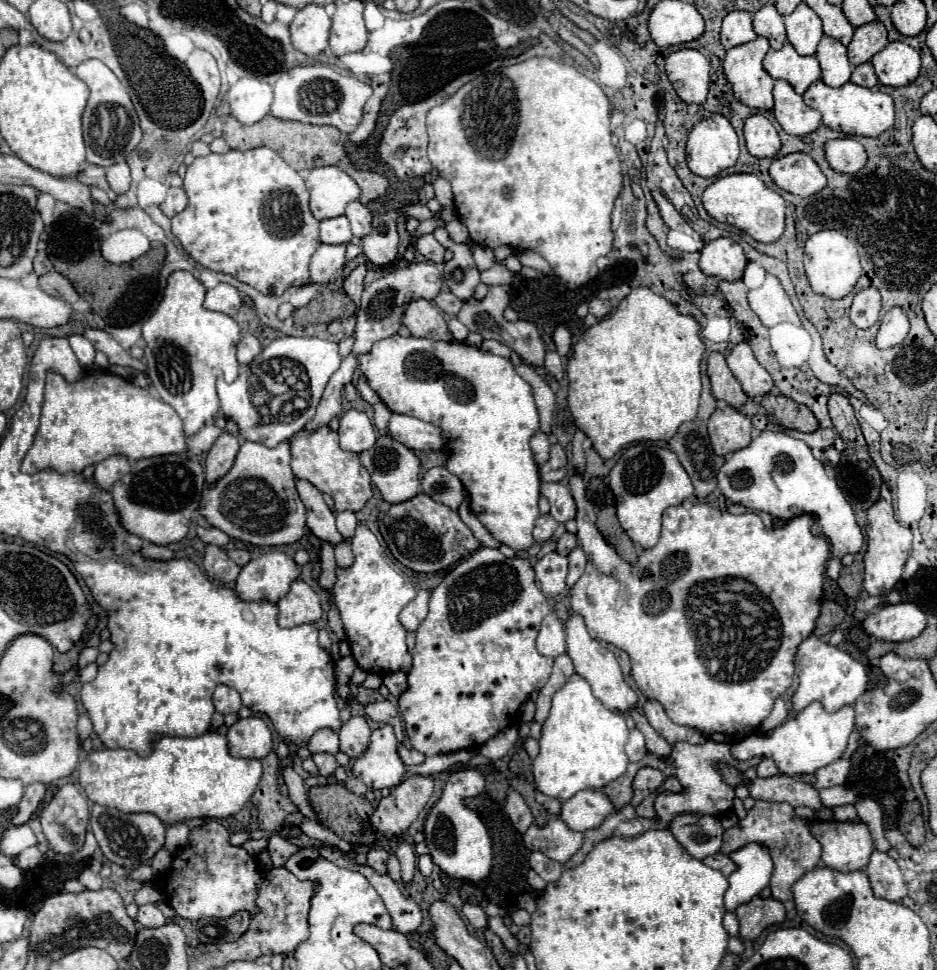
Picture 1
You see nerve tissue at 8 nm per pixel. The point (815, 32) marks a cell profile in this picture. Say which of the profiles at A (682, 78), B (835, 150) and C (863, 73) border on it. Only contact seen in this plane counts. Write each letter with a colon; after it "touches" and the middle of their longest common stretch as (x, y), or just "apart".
A: apart
B: apart
C: apart

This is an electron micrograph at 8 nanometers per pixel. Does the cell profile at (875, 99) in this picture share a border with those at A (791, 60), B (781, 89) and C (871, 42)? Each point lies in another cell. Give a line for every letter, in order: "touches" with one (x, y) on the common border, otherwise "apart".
A: touches (809, 85)
B: touches (812, 108)
C: apart

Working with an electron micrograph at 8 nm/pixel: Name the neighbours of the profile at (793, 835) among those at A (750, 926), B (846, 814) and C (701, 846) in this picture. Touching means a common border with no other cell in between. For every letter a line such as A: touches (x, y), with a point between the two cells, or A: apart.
A: touches (777, 899)
B: apart
C: touches (722, 841)

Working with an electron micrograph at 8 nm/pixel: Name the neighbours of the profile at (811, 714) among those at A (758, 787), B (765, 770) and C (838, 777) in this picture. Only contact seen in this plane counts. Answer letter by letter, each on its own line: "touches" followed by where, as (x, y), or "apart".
A: touches (789, 774)
B: touches (773, 762)
C: touches (827, 764)

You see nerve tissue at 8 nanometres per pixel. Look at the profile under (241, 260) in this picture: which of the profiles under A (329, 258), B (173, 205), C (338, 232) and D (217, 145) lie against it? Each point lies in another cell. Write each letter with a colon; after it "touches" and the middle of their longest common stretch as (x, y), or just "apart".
A: touches (310, 260)
B: touches (186, 206)
C: touches (319, 232)
D: touches (220, 153)

